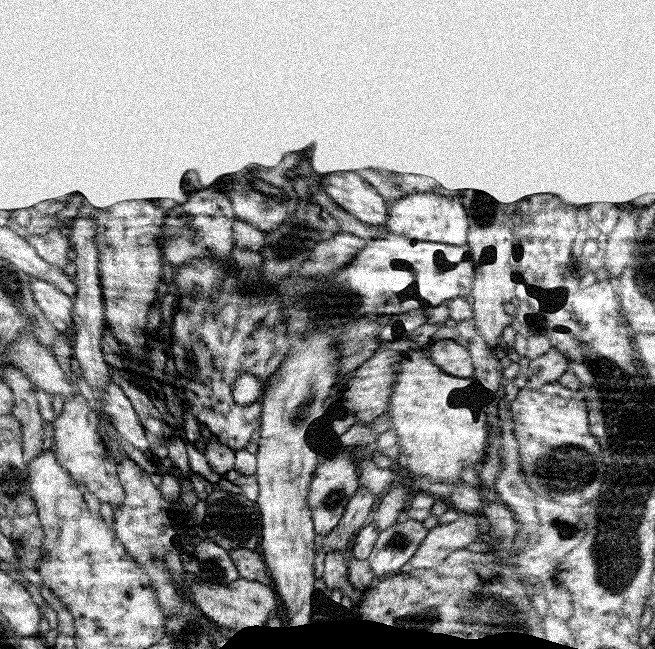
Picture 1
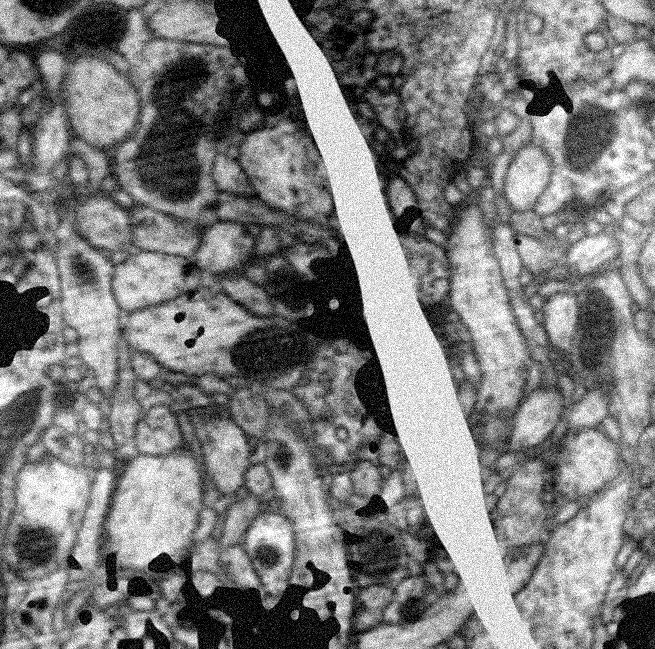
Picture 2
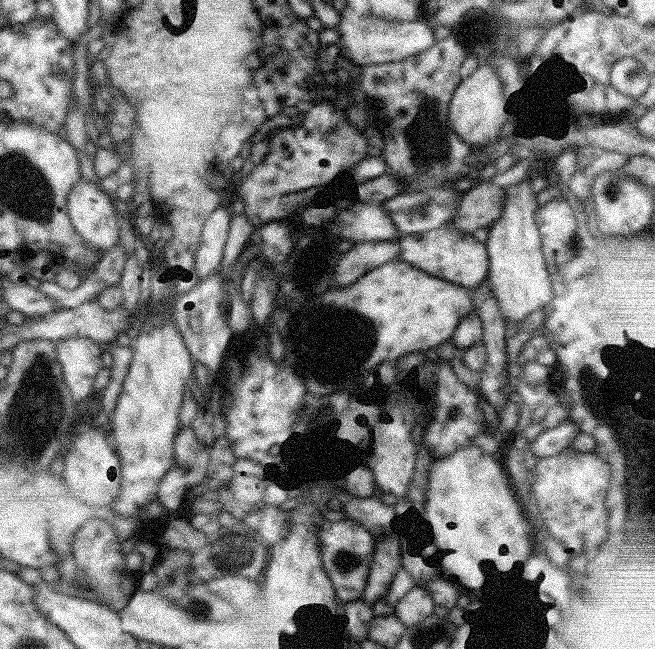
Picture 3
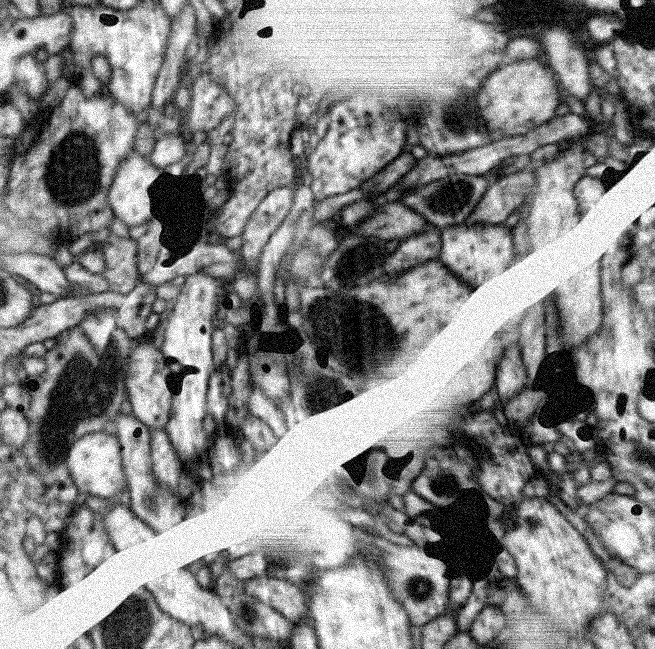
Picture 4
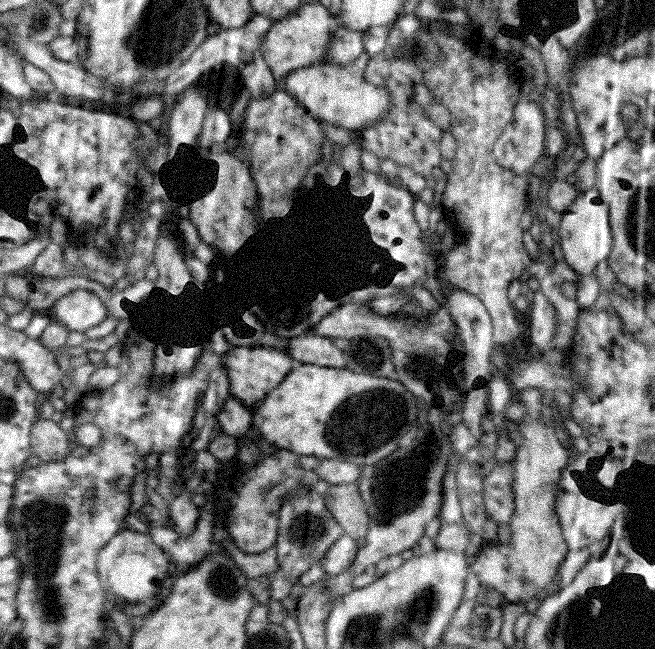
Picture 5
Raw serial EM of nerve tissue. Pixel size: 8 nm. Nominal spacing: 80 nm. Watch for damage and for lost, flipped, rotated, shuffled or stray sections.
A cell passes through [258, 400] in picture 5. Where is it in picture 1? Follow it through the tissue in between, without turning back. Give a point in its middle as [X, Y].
[434, 217]

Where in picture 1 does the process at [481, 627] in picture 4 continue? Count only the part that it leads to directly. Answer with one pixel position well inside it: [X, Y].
[391, 508]

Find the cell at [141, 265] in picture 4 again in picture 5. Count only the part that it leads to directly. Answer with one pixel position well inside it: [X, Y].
[484, 204]

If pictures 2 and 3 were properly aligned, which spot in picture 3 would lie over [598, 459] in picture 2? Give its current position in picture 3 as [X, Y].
[21, 525]

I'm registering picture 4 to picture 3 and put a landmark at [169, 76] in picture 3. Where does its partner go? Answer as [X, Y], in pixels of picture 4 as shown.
[244, 84]

